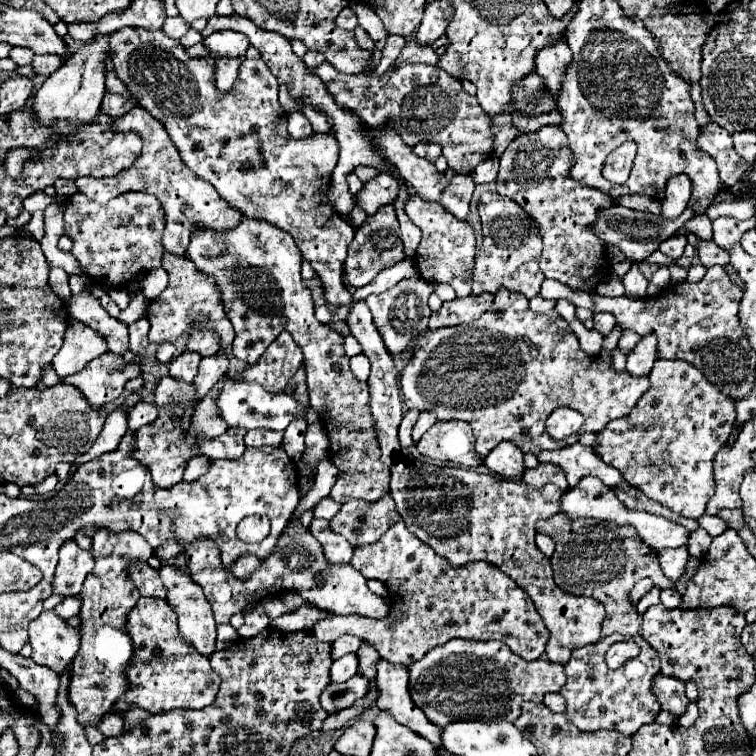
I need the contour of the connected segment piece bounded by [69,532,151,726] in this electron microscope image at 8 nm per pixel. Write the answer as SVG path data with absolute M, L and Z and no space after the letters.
M97 534L93 538L95 566L89 572L81 590L81 648L73 662L73 676L69 682L69 702L77 710L81 726L97 726L123 692L123 670L133 654L133 642L127 634L127 614L139 600L139 590L129 578L133 562L147 562L151 546L139 534Z

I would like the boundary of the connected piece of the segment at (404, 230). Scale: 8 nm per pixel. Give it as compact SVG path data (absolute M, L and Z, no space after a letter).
M403 186L403 194L399 194L399 198L393 202L393 206L397 210L397 220L401 224L401 238L405 244L405 252L407 252L407 256L415 256L415 250L421 240L421 230L403 212L403 202L407 202L407 198L409 198L409 192L407 192L407 186Z

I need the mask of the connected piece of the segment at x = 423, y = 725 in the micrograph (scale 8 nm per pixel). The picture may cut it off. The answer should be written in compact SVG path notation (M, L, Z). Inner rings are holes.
M387 660L377 662L377 678L375 686L381 690L376 705L379 710L389 712L399 724L407 726L415 734L427 738L437 750L441 744L441 728L427 722L427 716L413 704L407 690L407 668L399 664L391 664Z

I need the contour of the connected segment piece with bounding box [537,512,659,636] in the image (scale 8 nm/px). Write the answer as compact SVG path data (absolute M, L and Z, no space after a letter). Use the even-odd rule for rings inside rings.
M559 512L553 518L537 520L537 532L549 534L557 544L557 548L551 556L555 584L559 588L563 588L567 594L591 596L591 598L597 598L605 606L607 620L603 622L601 634L603 636L609 636L613 632L631 634L631 636L637 634L639 632L639 614L629 602L629 592L635 586L635 582L651 576L651 568L659 566L659 562L657 562L657 552L639 540L639 534L635 532L635 528L633 526L617 526L613 522L599 522L593 518L567 518L563 512Z

